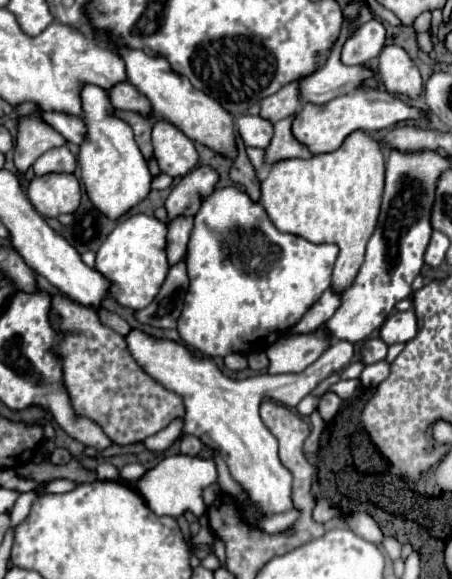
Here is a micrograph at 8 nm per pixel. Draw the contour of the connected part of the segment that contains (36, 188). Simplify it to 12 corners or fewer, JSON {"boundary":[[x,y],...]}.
{"boundary":[[45,174],[27,196],[41,216],[71,214],[81,204],[73,174]]}

